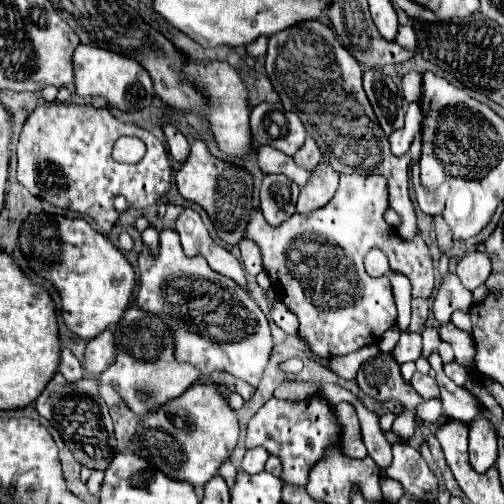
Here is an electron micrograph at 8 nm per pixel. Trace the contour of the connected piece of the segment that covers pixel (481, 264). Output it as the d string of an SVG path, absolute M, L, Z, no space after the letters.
M468 252L466 256L460 258L456 268L456 276L460 278L462 286L468 288L470 292L484 286L490 272L492 272L490 258L486 258L484 252Z

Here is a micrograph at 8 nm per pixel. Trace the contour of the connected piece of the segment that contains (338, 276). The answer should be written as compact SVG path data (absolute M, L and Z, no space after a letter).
M340 174L340 186L336 190L336 196L322 208L310 212L310 214L292 214L290 220L282 222L282 226L270 226L264 218L262 218L262 212L260 208L254 208L252 214L250 214L250 222L246 226L246 234L244 238L256 242L256 246L260 248L262 252L262 262L264 262L264 270L272 282L272 288L274 292L278 294L278 298L288 306L288 310L300 320L300 334L308 340L310 344L310 350L320 356L320 358L334 358L334 356L344 356L344 354L350 354L350 352L356 352L360 350L362 346L368 346L368 344L376 344L380 340L380 336L396 324L396 304L394 304L394 298L392 298L392 288L390 288L390 282L386 276L378 276L378 278L372 278L366 268L364 268L364 258L366 254L376 246L380 248L386 256L388 256L388 262L390 262L390 268L396 270L396 272L402 272L406 274L408 278L414 278L414 298L430 298L432 296L432 290L434 290L434 268L432 268L432 258L430 258L430 252L428 252L428 246L422 238L414 238L412 242L402 242L398 238L398 234L394 232L392 226L386 224L384 220L384 212L388 208L388 190L386 190L386 180L382 176L356 176L356 174Z

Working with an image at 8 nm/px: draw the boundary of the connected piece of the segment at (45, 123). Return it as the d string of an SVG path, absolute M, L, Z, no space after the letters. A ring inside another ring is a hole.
M48 104L38 106L26 120L20 142L18 142L18 182L34 196L48 200L50 204L74 210L80 214L86 214L102 232L108 232L114 222L118 220L118 214L114 210L114 198L118 194L126 196L130 206L144 208L148 204L154 204L158 198L162 198L170 188L170 164L164 150L164 144L152 136L148 130L138 128L134 124L122 124L112 114L108 114L106 108L94 108L94 106L80 106L80 104ZM120 136L136 136L146 144L146 156L136 164L118 164L112 158L112 146Z

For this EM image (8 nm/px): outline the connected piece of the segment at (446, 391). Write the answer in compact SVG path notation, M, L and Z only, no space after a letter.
M434 352L430 356L430 366L436 370L436 382L440 386L440 396L444 402L444 414L448 414L454 420L462 420L468 424L480 412L478 400L464 386L456 386L442 372L442 358L438 352Z

